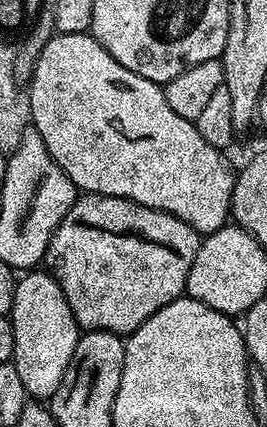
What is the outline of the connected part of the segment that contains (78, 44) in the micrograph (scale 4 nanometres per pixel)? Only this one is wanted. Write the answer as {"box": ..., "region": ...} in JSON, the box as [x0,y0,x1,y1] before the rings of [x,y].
{"box":[28,32,235,234],"region":[[[59,32],[40,50],[40,58],[36,58],[36,66],[32,78],[28,81],[28,95],[31,104],[30,123],[44,138],[44,146],[48,146],[48,154],[72,178],[72,182],[86,194],[95,196],[119,196],[125,200],[136,202],[140,206],[148,206],[152,210],[160,210],[180,218],[180,222],[188,222],[188,226],[195,228],[200,234],[209,234],[226,227],[231,219],[230,203],[232,202],[232,190],[234,189],[235,169],[230,169],[230,164],[225,160],[223,149],[208,146],[200,135],[197,123],[188,118],[180,118],[180,114],[172,111],[172,106],[168,106],[168,98],[165,91],[159,85],[154,84],[148,78],[140,78],[140,74],[132,74],[132,70],[124,70],[104,46],[94,39],[93,35],[81,32],[80,34],[64,34]]]}

